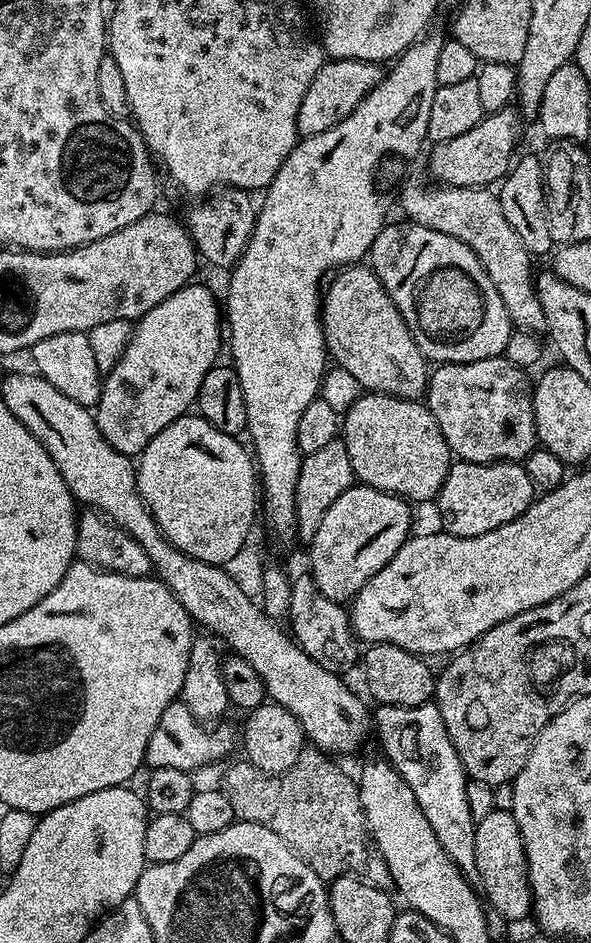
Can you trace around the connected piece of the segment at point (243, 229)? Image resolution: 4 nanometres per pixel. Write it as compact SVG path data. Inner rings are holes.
M221 187L207 198L201 199L188 212L186 227L189 236L196 243L197 253L208 264L216 268L231 269L240 261L240 255L246 250L248 239L256 225L257 201L252 201L242 188Z

